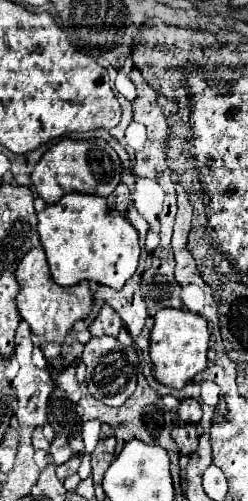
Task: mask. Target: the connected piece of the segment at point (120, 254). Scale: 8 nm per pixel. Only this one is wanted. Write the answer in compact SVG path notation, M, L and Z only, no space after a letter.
M71 192L39 212L37 218L41 246L47 254L51 276L59 286L87 280L119 290L135 274L139 262L139 234L123 214L107 206L105 198Z

